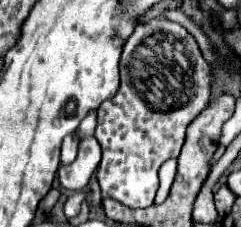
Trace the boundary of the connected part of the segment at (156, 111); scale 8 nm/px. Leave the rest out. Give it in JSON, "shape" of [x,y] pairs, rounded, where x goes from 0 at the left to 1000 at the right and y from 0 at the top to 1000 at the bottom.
{"shape":[[[664,75],[622,101],[564,110],[506,225],[498,392],[407,480],[398,612],[423,648],[423,709],[407,736],[423,868],[465,868],[539,921],[598,921],[639,894],[656,833],[656,744],[705,692],[747,683],[780,542],[871,445],[871,348],[871,295],[846,269],[813,172],[772,128],[755,128],[747,101]]]}

